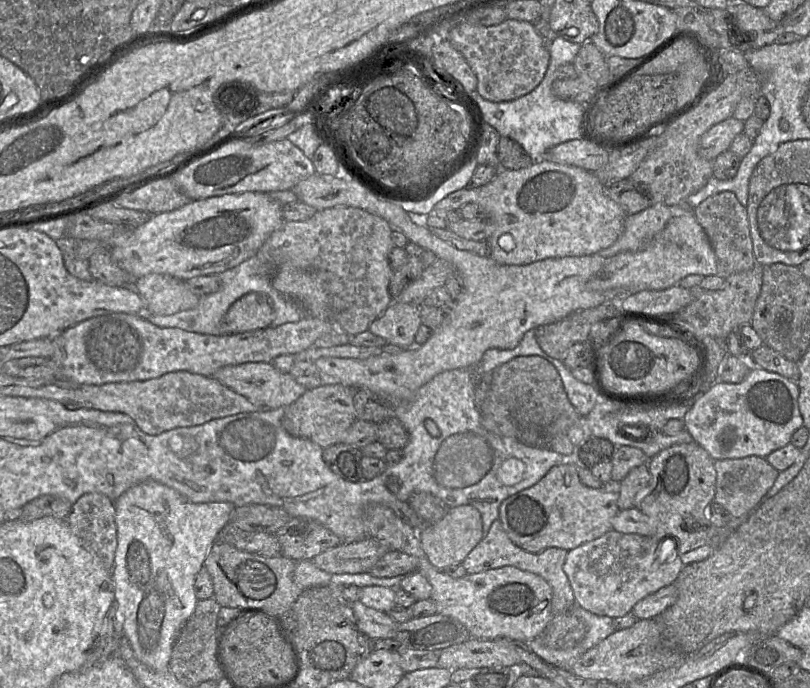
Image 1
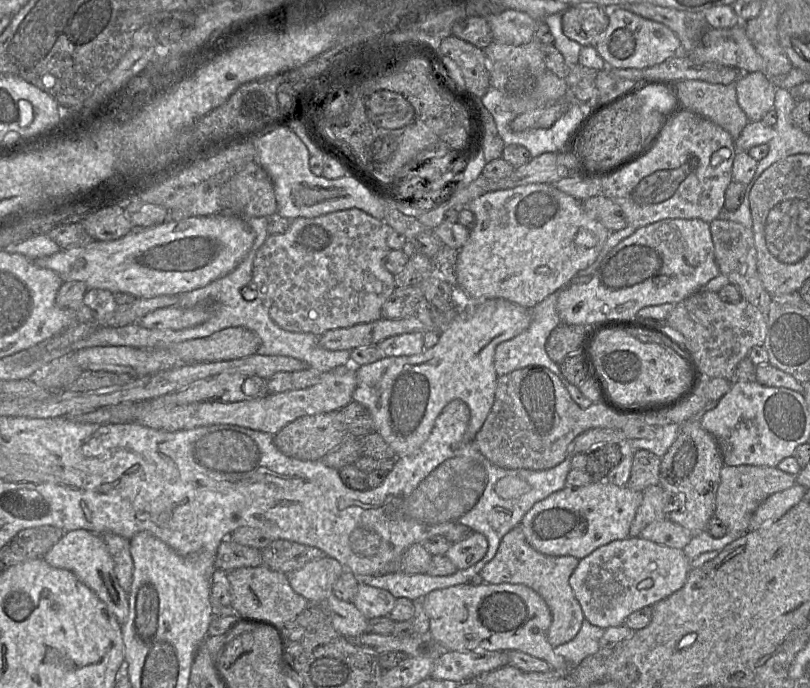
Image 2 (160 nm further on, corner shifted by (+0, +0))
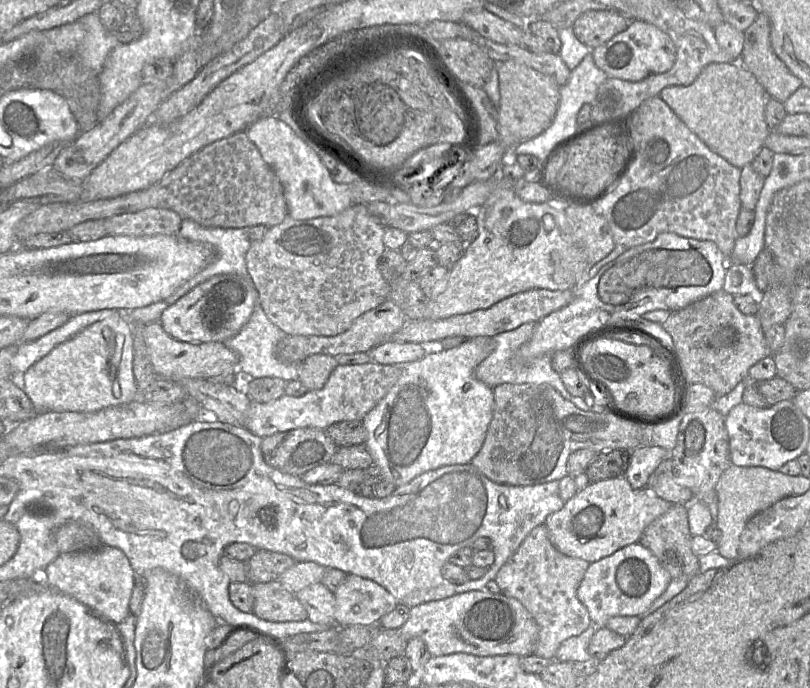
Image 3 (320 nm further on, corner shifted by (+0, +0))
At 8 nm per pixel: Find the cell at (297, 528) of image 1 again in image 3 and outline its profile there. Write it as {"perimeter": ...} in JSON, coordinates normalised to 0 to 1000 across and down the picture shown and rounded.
{"perimeter":[[[317,799],[304,817],[305,844],[310,849],[328,847],[342,843],[367,815],[357,807],[332,799]]]}

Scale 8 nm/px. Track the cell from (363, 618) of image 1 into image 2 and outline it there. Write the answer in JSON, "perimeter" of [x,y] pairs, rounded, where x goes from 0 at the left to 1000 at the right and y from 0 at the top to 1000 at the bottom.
{"perimeter":[[[407,865],[399,875],[412,913],[426,926],[438,926],[454,917],[456,901],[431,874]]]}

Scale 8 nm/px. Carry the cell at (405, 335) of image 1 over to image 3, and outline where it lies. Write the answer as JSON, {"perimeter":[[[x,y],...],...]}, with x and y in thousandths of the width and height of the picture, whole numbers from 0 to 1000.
{"perimeter":[[[477,496],[456,512],[457,526],[491,531],[520,523],[525,510],[519,499]]]}

